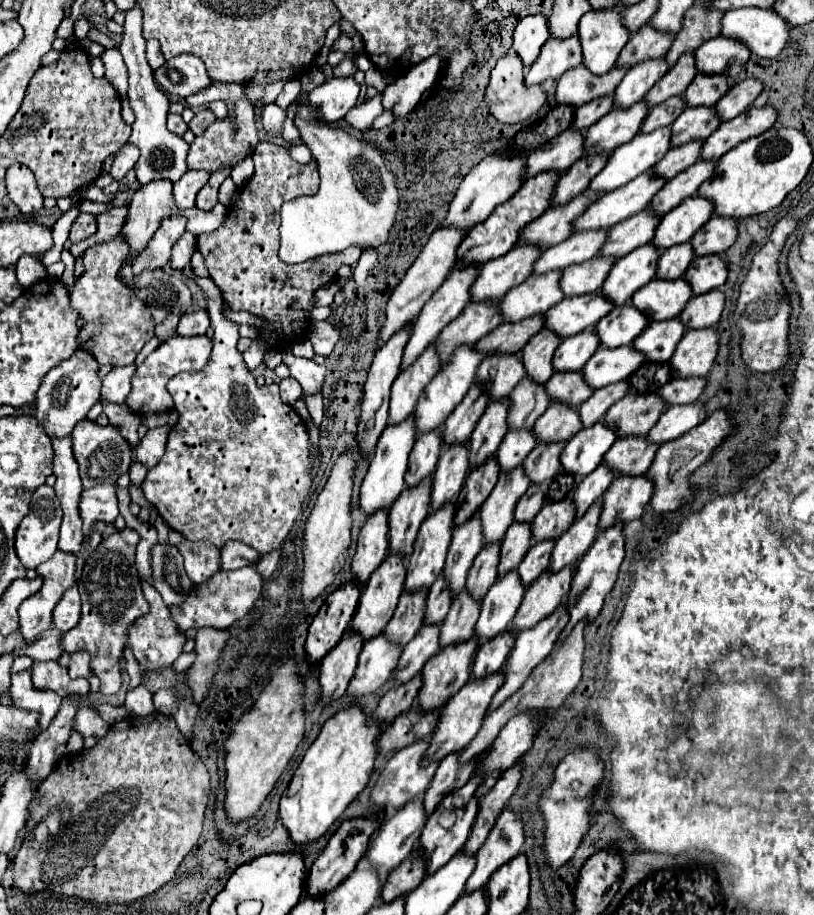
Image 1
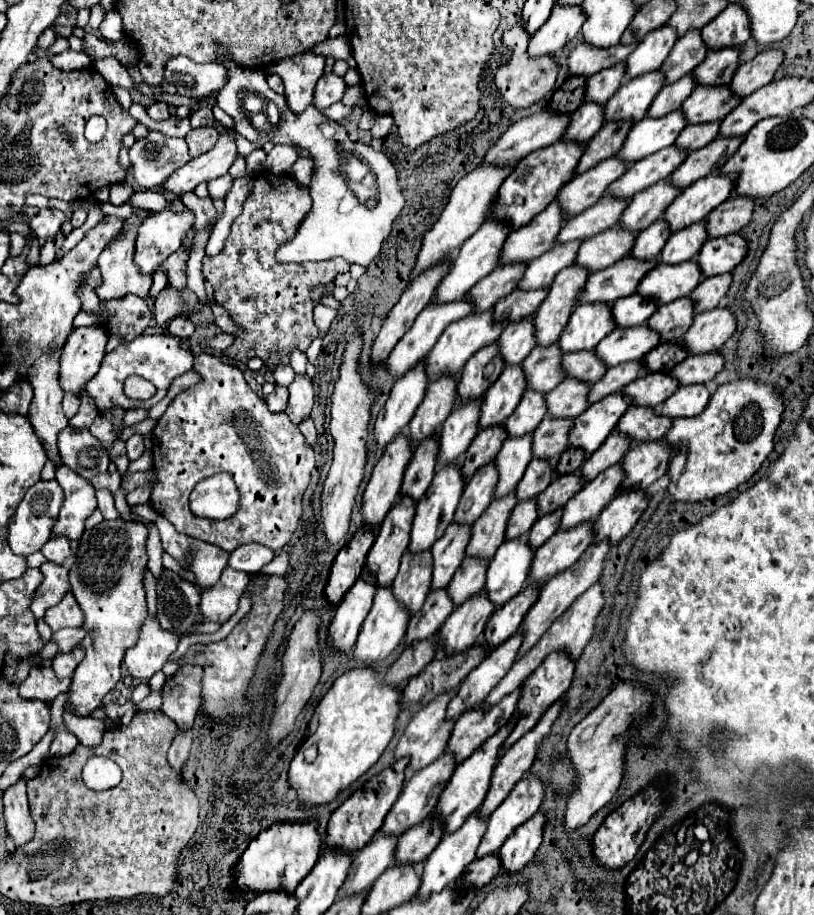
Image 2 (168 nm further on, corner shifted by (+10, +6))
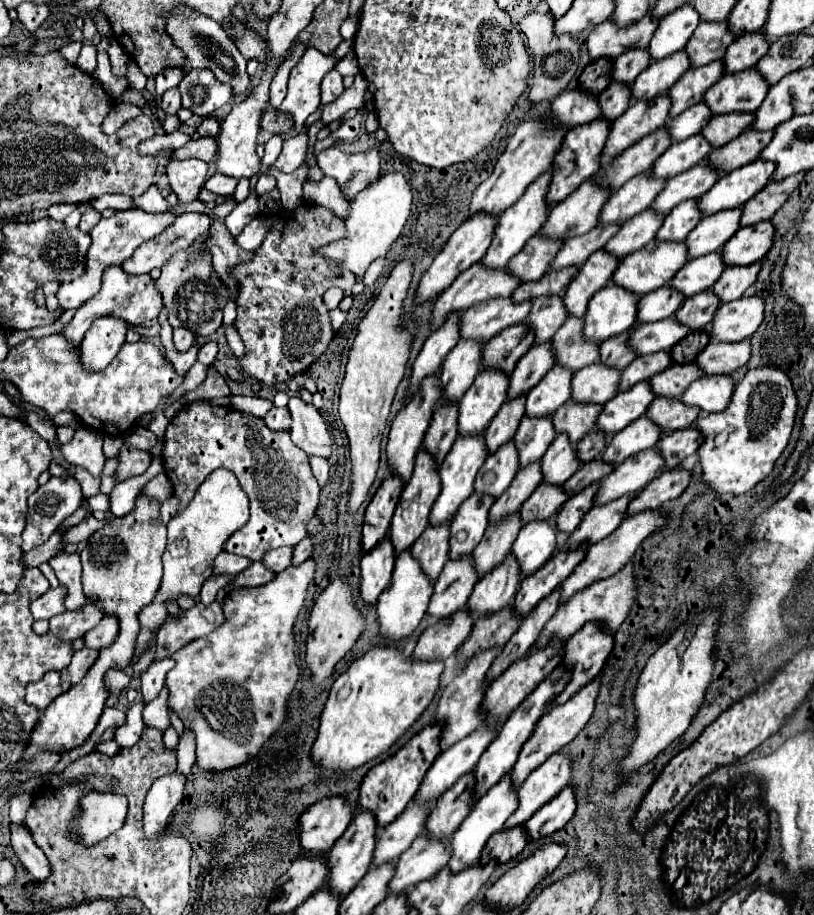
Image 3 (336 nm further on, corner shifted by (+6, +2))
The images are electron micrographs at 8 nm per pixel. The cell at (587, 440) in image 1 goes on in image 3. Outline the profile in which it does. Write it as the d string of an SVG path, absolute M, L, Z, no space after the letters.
M636 384L636 388L620 392L604 404L602 412L596 418L596 428L606 436L614 436L616 432L624 430L630 422L640 418L652 400L654 394L650 390L650 384Z

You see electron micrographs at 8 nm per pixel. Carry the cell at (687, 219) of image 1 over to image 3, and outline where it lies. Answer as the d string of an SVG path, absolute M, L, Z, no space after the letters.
M756 160L754 164L746 164L736 168L698 198L698 210L708 216L720 210L740 208L744 206L756 192L760 192L774 174L774 164L766 160Z

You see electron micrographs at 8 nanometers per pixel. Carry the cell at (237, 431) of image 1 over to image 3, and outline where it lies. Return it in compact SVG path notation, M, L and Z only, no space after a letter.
M196 400L170 420L162 444L164 472L174 482L174 496L180 500L182 512L198 486L216 468L226 468L236 474L242 490L250 498L250 520L234 532L224 550L230 554L260 560L272 548L296 546L308 536L308 522L318 506L320 486L308 464L308 456L290 440L290 432L270 430L266 422L250 412L234 406L218 406L208 400Z

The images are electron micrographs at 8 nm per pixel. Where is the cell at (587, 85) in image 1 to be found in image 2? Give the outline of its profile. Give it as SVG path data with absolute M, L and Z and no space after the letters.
M580 42L568 56L570 76L592 76L604 68L624 62L636 46L638 44L614 44L612 48L592 48L592 44Z

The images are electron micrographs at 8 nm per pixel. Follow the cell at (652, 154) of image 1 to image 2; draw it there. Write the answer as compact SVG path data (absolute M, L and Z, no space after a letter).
M680 110L670 112L668 116L662 116L662 118L644 116L644 120L632 126L622 150L616 156L626 160L628 164L634 164L644 156L674 144L678 134L686 128L686 124L688 122L684 120L684 112Z

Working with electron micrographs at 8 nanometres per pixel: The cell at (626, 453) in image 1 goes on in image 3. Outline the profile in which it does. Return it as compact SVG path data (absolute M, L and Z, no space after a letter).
M654 398L654 402L646 410L646 418L654 422L656 426L666 430L682 430L694 424L700 410L692 408L688 404L680 404L680 400L672 398Z

